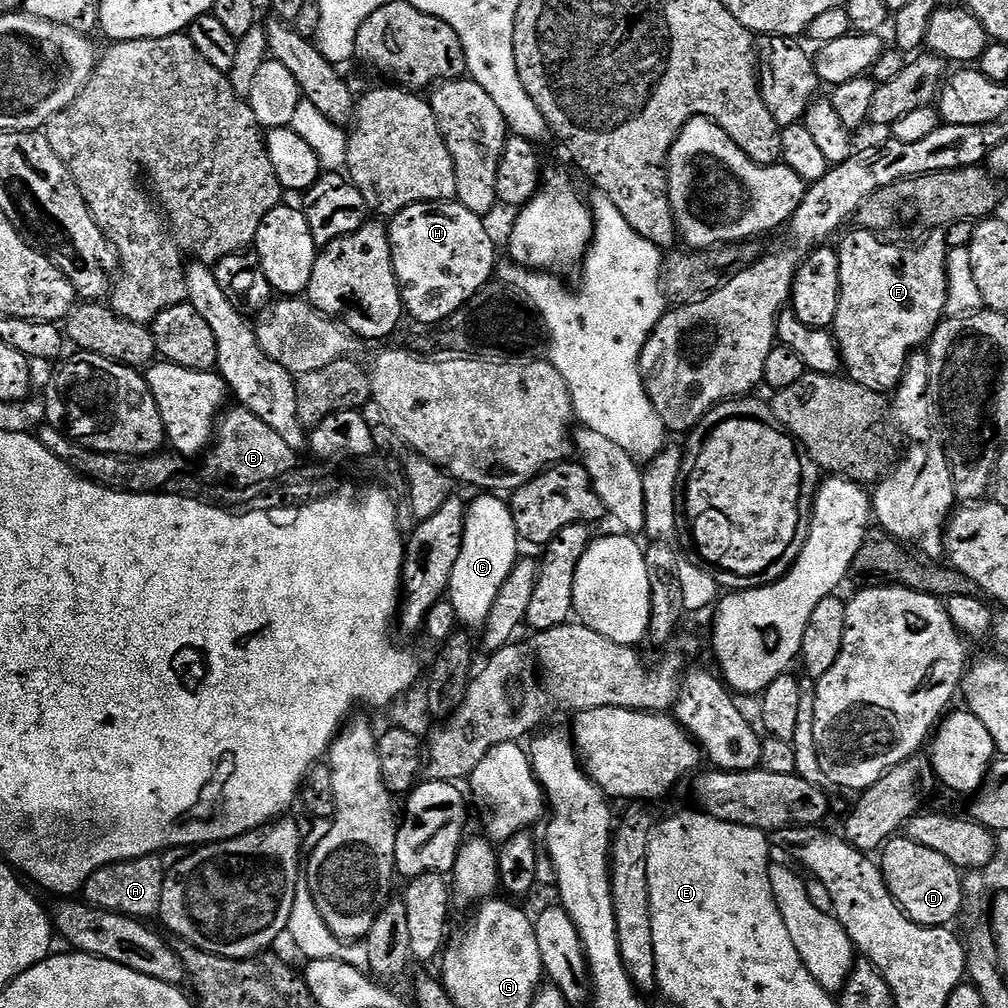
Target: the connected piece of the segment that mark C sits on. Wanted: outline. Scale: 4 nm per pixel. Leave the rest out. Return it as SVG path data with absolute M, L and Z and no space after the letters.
M496 494L477 496L480 497L468 504L462 554L458 554L458 562L454 562L454 574L450 574L446 593L447 603L452 605L457 621L468 630L483 629L494 610L494 598L498 598L498 590L502 590L502 582L506 582L522 549L511 507L505 501L503 504L500 501L503 499Z

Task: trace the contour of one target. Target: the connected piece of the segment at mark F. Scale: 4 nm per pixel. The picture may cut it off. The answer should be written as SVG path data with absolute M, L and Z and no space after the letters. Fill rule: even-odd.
M855 230L856 232L845 231L843 233L844 241L838 244L838 282L840 283L840 297L838 298L838 314L836 320L832 323L831 331L836 338L836 345L840 347L840 363L847 379L858 382L875 392L885 394L895 393L896 387L900 385L900 379L904 377L904 371L908 365L908 360L912 353L923 349L931 340L934 330L940 325L941 320L945 319L945 308L948 300L948 274L947 274L947 256L949 249L942 243L939 235L932 236L928 240L925 248L895 248L895 243L885 242L875 232L865 232Z

